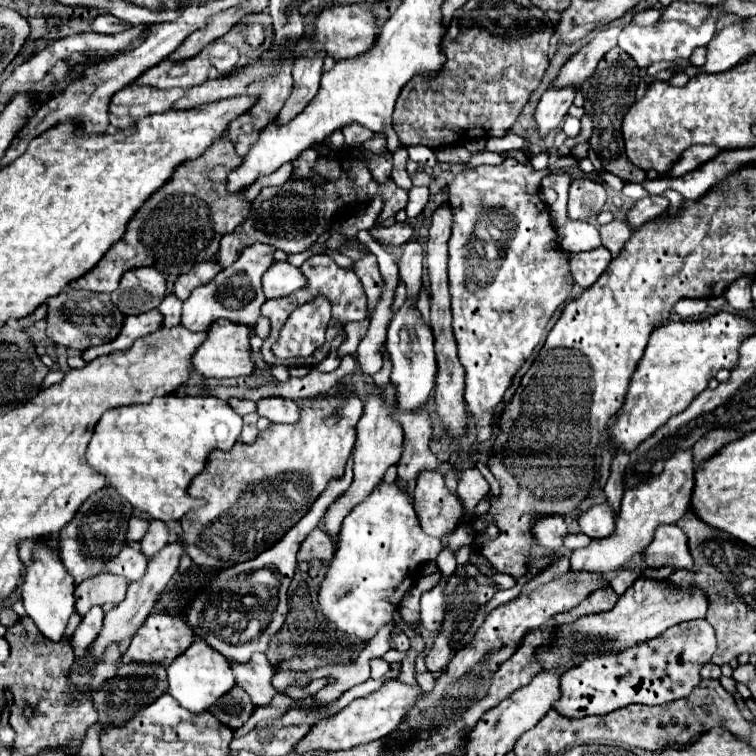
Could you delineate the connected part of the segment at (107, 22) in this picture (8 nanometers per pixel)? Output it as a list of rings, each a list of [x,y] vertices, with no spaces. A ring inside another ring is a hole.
[[[101,14],[95,18],[95,22],[91,24],[93,32],[101,32],[101,34],[119,34],[119,32],[125,32],[131,28],[131,22],[125,22],[125,20],[119,20],[111,14]]]

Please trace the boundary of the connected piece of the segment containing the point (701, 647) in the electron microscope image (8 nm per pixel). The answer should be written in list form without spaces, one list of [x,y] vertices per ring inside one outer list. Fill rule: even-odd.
[[[689,620],[675,624],[657,638],[633,646],[631,650],[583,662],[581,666],[575,666],[573,670],[561,674],[561,698],[551,708],[567,718],[583,718],[605,716],[635,702],[657,706],[687,698],[693,692],[693,688],[699,686],[699,672],[711,660],[713,652],[715,632],[707,620]]]

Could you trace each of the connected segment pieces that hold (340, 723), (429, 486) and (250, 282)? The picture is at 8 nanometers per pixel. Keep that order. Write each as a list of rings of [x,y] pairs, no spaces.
[[[389,680],[387,684],[383,684],[373,694],[359,698],[359,700],[353,700],[349,706],[345,706],[335,716],[325,718],[319,724],[315,724],[313,730],[309,730],[309,734],[295,744],[293,752],[295,754],[307,754],[307,752],[351,750],[355,746],[379,740],[379,738],[387,736],[391,730],[395,730],[395,726],[399,726],[399,722],[403,720],[403,714],[407,714],[407,710],[411,708],[411,702],[415,702],[415,698],[419,694],[423,694],[423,690],[417,684],[407,686],[407,684],[401,684],[397,680]]]
[[[421,472],[413,498],[421,528],[429,536],[441,538],[443,534],[455,530],[463,516],[461,500],[445,488],[443,476],[439,472]]]
[[[255,244],[239,256],[239,260],[229,266],[227,270],[221,270],[209,284],[199,286],[191,292],[187,302],[183,302],[183,316],[181,316],[181,326],[185,326],[189,332],[205,332],[211,322],[225,318],[235,324],[243,324],[253,328],[257,318],[259,318],[259,308],[267,300],[263,290],[261,290],[261,276],[273,262],[275,246],[265,246],[265,244]]]

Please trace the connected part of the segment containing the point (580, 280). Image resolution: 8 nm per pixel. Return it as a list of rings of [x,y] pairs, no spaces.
[[[599,246],[591,252],[579,252],[579,254],[571,256],[569,270],[581,288],[589,288],[603,274],[603,270],[609,266],[609,262],[611,262],[609,250]]]

